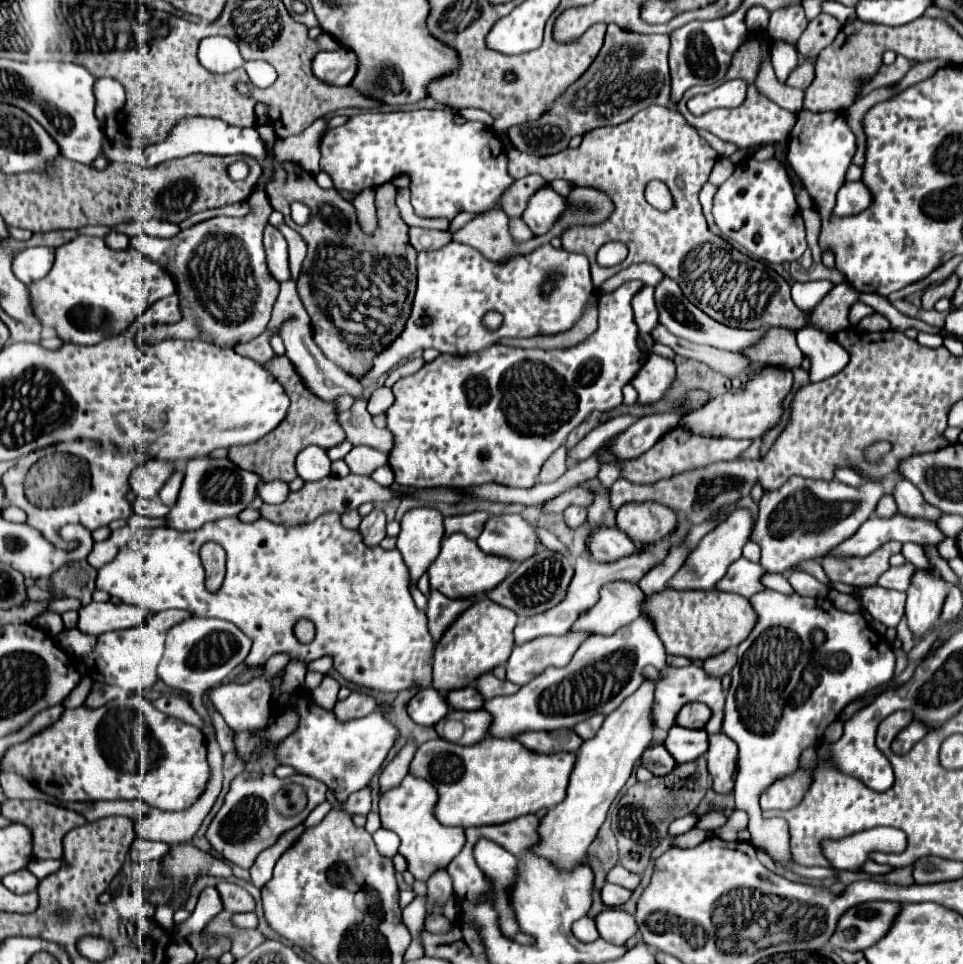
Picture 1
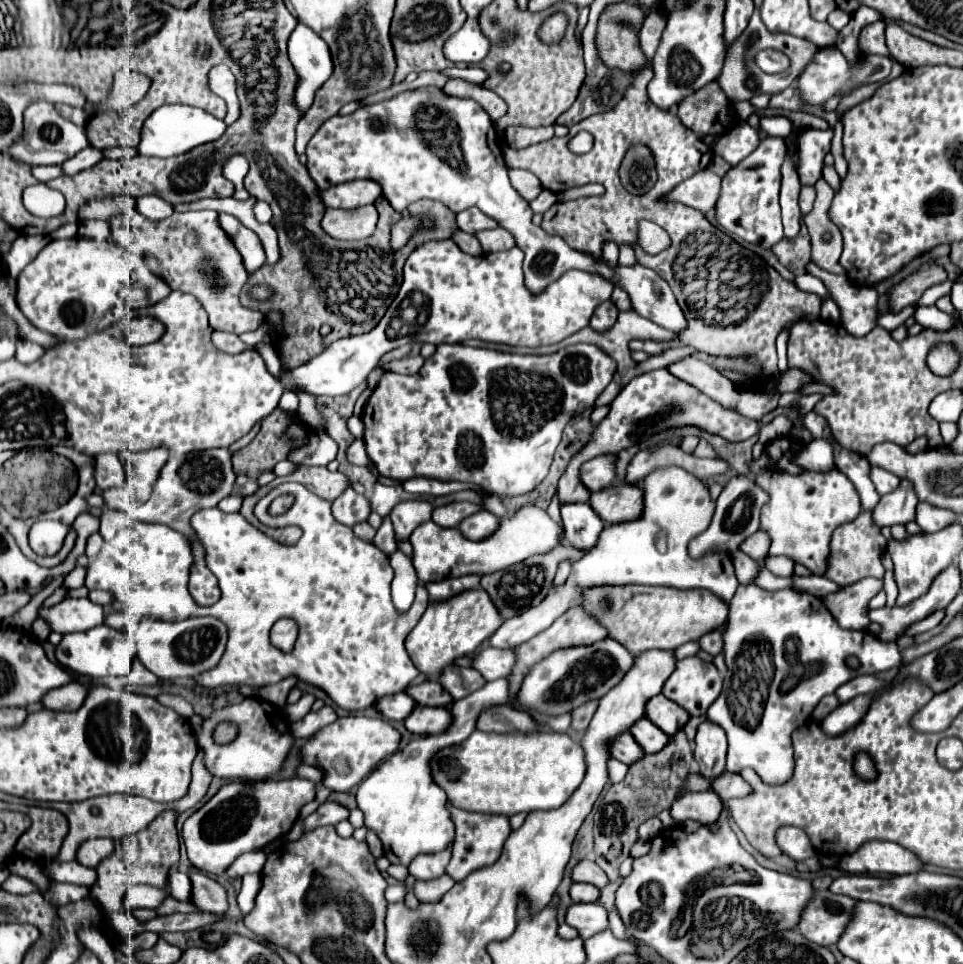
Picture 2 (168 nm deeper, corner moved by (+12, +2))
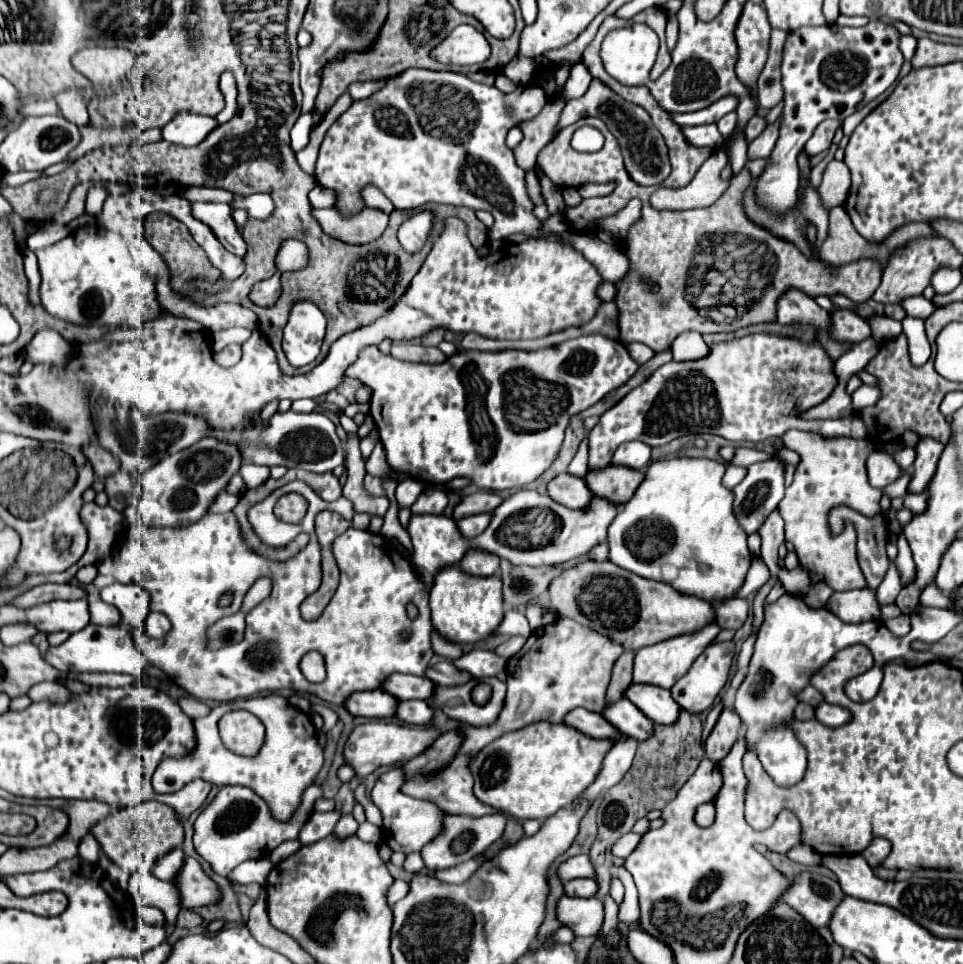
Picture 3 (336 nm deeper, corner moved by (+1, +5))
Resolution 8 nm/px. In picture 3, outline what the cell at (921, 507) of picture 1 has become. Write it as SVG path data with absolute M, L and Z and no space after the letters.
M880 451L870 453L870 457L866 461L866 469L868 469L868 481L876 489L890 485L904 473L900 469L900 465L896 465L894 457L890 457L888 453L880 453Z

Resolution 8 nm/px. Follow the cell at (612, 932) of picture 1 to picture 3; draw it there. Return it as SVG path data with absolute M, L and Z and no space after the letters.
M564 895L558 901L558 919L576 935L598 935L604 923L604 903L598 897L580 899Z

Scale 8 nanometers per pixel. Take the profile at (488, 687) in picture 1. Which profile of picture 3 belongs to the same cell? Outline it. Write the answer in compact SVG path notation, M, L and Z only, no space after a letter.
M440 661L434 667L430 667L426 671L426 677L430 677L436 685L444 685L444 687L452 687L452 685L464 685L468 681L472 681L474 677L466 671L456 669L450 661Z

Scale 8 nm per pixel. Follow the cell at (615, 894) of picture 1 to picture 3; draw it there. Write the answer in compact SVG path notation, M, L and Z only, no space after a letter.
M572 879L564 885L568 897L594 897L596 889L596 879Z

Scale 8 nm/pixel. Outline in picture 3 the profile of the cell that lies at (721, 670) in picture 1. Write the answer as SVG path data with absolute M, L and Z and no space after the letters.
M740 597L730 599L716 607L716 615L718 615L716 623L720 625L720 629L738 631L748 617L748 603L746 603L746 599L740 599Z

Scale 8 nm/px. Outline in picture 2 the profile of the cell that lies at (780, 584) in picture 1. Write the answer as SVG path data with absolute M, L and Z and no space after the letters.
M737 550L733 554L733 564L735 564L735 572L737 572L737 578L741 584L751 582L759 572L759 564L755 564L755 560L749 558L747 554L743 554L741 550Z

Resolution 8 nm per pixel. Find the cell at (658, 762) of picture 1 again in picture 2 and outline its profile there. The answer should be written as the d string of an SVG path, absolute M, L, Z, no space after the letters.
M619 734L617 738L613 738L609 742L609 752L615 760L619 760L623 764L633 764L633 760L639 760L643 756L641 748L637 746L637 742L633 740L631 734Z

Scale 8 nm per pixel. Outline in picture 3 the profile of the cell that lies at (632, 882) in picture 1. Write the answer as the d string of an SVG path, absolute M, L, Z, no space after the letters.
M578 855L578 857L572 857L566 863L562 863L558 869L558 875L566 883L576 877L596 877L596 871L594 871L594 865L588 855Z

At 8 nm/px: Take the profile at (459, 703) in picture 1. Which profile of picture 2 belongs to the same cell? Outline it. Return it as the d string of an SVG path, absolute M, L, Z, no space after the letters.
M427 680L423 684L409 686L405 694L409 694L419 706L445 706L451 702L451 696L435 680Z

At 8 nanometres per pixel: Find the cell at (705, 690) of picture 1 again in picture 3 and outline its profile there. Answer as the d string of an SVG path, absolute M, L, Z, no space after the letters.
M726 641L726 643L714 643L714 645L708 645L700 657L692 663L690 671L676 681L676 685L672 687L672 697L674 701L690 711L690 713L702 713L706 709L712 707L714 699L718 697L718 693L722 691L722 687L726 685L726 679L728 679L728 673L730 673L730 665L732 665L732 657L734 657L734 643L732 641Z

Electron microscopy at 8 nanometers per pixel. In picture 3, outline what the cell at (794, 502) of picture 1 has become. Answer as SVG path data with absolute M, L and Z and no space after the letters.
M788 431L782 435L788 449L796 449L802 461L796 467L794 481L786 487L786 497L778 505L778 513L786 523L786 541L792 543L800 565L818 573L820 577L820 545L822 545L822 521L828 521L828 513L836 505L846 505L862 515L876 515L880 511L882 491L868 483L864 473L864 461L874 445L868 439L824 439L808 431Z

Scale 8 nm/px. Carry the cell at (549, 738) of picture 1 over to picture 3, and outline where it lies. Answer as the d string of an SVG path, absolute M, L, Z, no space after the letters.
M496 677L492 679L482 679L480 683L488 683L492 687L492 697L486 705L476 705L472 701L472 689L476 685L476 681L470 681L462 687L436 687L430 705L432 707L440 707L448 717L466 723L466 725L474 725L474 727L486 727L496 723L500 711L504 709L504 697L506 697L506 683L498 681Z

